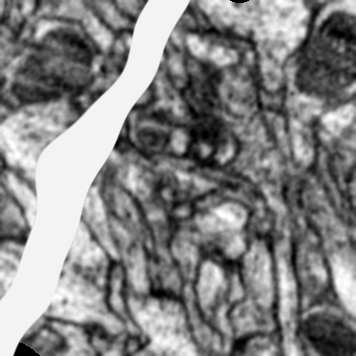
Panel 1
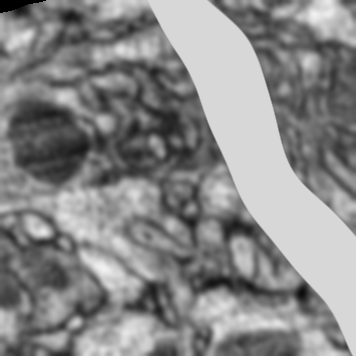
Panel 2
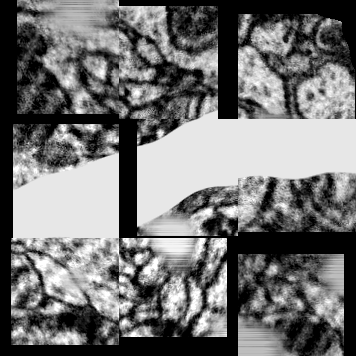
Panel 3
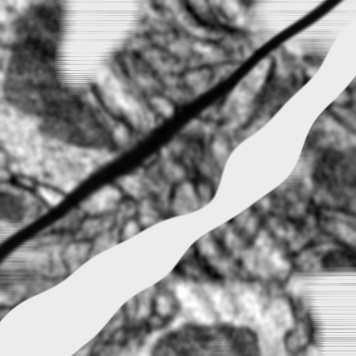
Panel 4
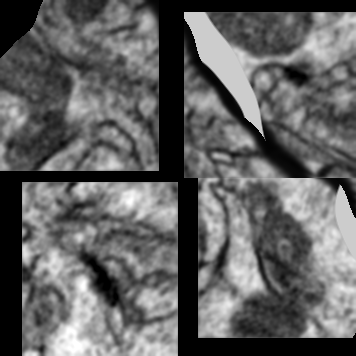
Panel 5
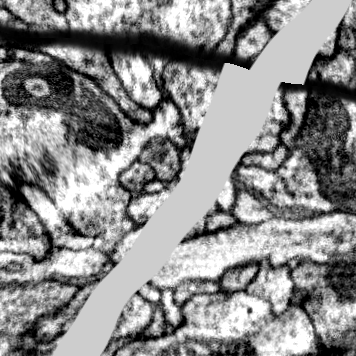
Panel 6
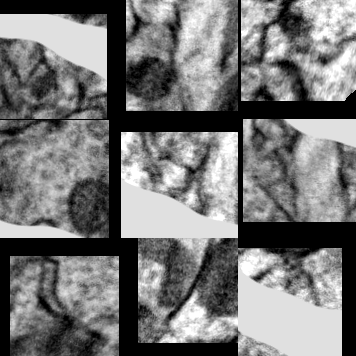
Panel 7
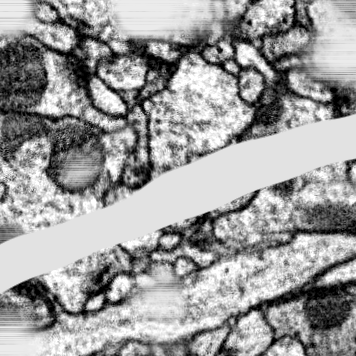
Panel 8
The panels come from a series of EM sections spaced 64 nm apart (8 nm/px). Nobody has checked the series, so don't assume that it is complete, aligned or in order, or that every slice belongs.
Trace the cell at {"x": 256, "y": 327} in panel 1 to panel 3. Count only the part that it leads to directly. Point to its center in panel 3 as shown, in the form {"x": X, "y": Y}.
{"x": 206, "y": 322}

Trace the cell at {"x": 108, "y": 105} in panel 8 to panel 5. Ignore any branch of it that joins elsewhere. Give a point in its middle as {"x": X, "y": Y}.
{"x": 212, "y": 211}

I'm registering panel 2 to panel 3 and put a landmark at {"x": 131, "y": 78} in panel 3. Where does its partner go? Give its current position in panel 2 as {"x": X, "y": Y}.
{"x": 175, "y": 66}

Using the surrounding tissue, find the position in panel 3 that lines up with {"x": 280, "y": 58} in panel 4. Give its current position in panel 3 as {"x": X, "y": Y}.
{"x": 257, "y": 110}

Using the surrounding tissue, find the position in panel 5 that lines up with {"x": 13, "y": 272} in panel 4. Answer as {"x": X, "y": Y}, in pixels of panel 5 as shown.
{"x": 355, "y": 127}

